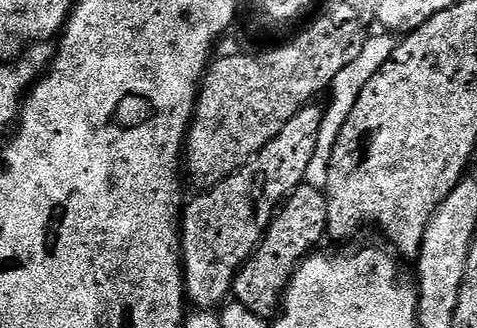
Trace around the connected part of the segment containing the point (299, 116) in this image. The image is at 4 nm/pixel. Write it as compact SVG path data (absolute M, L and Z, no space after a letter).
M317 103L305 105L291 119L287 119L283 131L279 131L279 135L275 135L275 139L271 139L271 143L267 143L267 147L263 147L263 151L256 153L242 169L235 171L235 175L223 179L223 183L219 183L215 187L198 192L197 198L190 205L188 202L184 206L179 218L181 264L183 266L185 296L188 304L194 310L216 310L230 296L234 278L244 262L256 251L260 241L263 240L279 206L289 194L295 192L305 181L307 167L311 163L314 153L318 152L319 149L317 132L320 129L320 107L317 106Z

